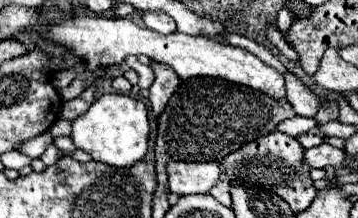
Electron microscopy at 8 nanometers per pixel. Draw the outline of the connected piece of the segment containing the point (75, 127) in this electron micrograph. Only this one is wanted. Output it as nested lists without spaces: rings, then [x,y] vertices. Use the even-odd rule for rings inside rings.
[[[122,93],[98,97],[82,117],[72,121],[72,141],[76,149],[82,149],[90,153],[96,161],[114,167],[132,167],[134,163],[142,161],[148,151],[148,133],[150,123],[144,101]]]

